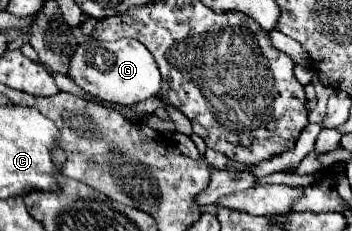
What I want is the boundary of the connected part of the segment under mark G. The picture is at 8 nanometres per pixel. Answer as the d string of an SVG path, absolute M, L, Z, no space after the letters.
M121 38L113 42L93 40L87 44L81 44L71 58L69 78L85 92L101 100L117 102L125 106L133 106L137 102L157 96L163 84L163 78L159 74L159 68L151 52L139 40L133 40L133 38Z

